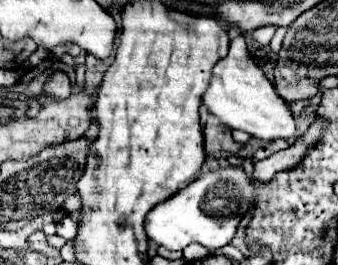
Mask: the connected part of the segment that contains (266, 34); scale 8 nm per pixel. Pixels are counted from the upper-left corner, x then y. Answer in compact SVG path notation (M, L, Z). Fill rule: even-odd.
M267 25L267 27L255 29L255 31L253 31L253 37L255 37L261 45L269 45L269 41L271 41L273 33L275 33L275 27L273 27L273 25Z

